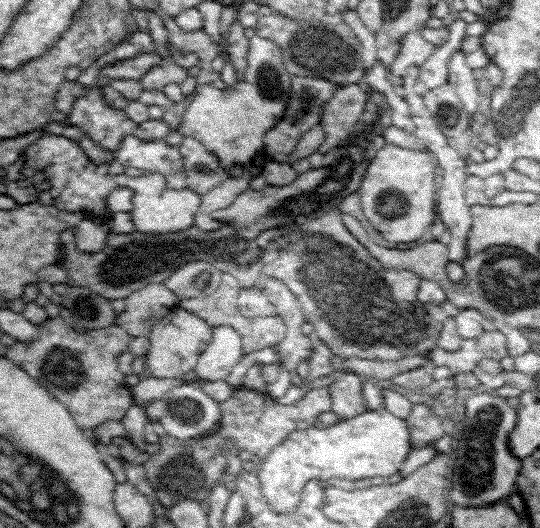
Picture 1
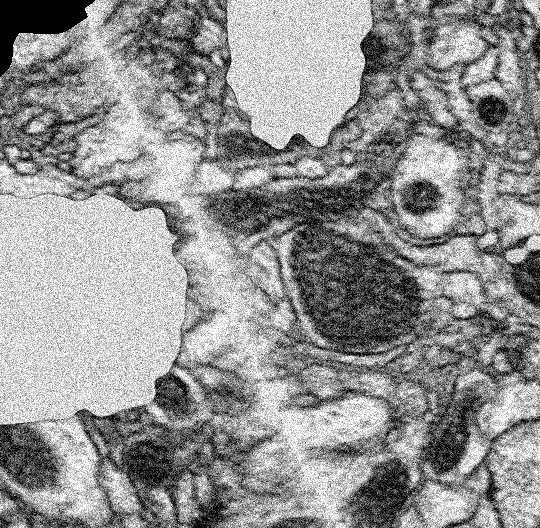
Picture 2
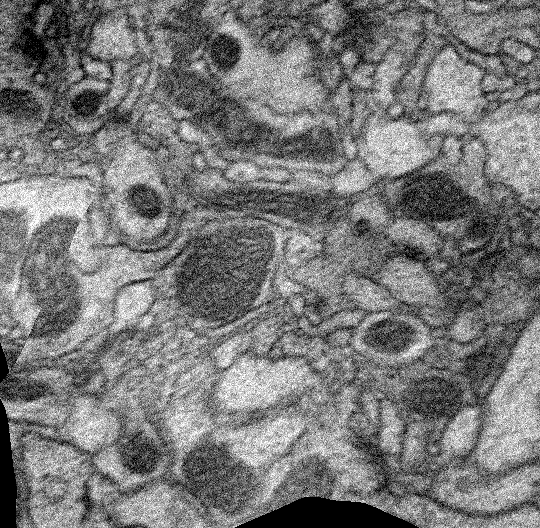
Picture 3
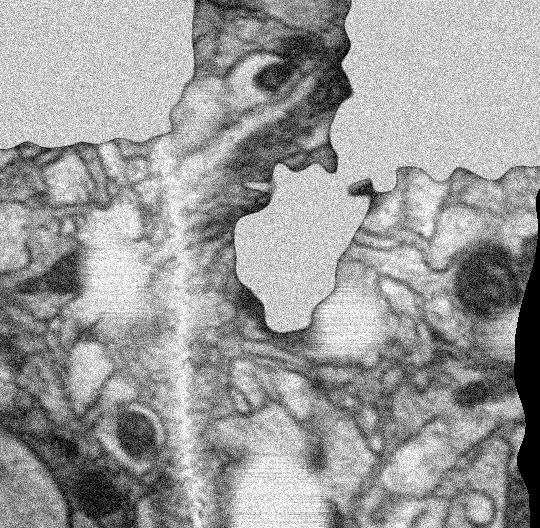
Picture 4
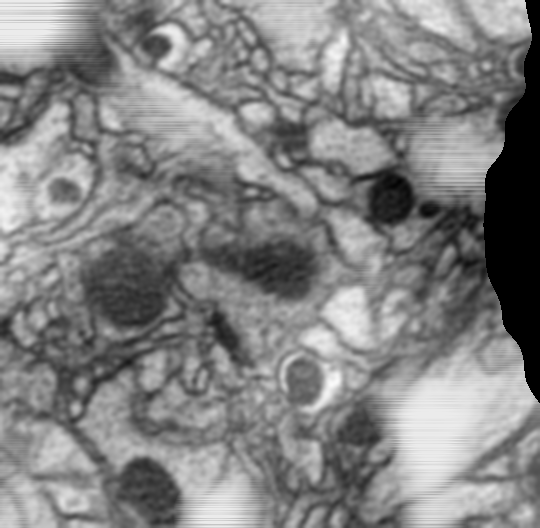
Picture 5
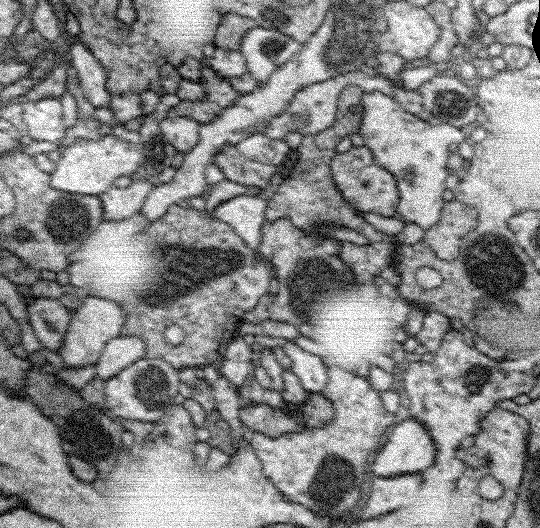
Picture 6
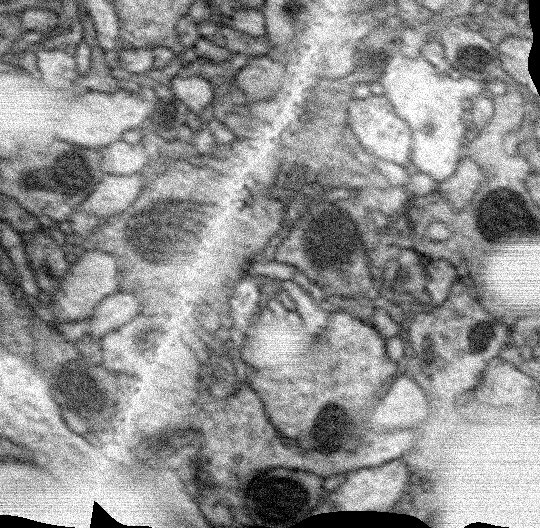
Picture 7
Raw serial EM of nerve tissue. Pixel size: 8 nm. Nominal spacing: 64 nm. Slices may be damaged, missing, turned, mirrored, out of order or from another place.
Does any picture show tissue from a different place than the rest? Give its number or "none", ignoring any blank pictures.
none

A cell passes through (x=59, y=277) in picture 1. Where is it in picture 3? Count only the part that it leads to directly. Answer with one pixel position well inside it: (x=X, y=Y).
(x=501, y=195)

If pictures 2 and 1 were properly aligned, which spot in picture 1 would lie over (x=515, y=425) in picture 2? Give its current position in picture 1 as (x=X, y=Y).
(x=537, y=448)

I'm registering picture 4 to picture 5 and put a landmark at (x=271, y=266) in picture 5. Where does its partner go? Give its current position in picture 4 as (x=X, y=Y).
(x=157, y=323)

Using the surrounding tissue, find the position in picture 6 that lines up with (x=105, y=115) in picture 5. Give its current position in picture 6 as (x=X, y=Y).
(x=327, y=112)

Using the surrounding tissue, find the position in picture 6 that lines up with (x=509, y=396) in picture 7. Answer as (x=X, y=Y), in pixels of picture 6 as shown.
(x=508, y=439)

